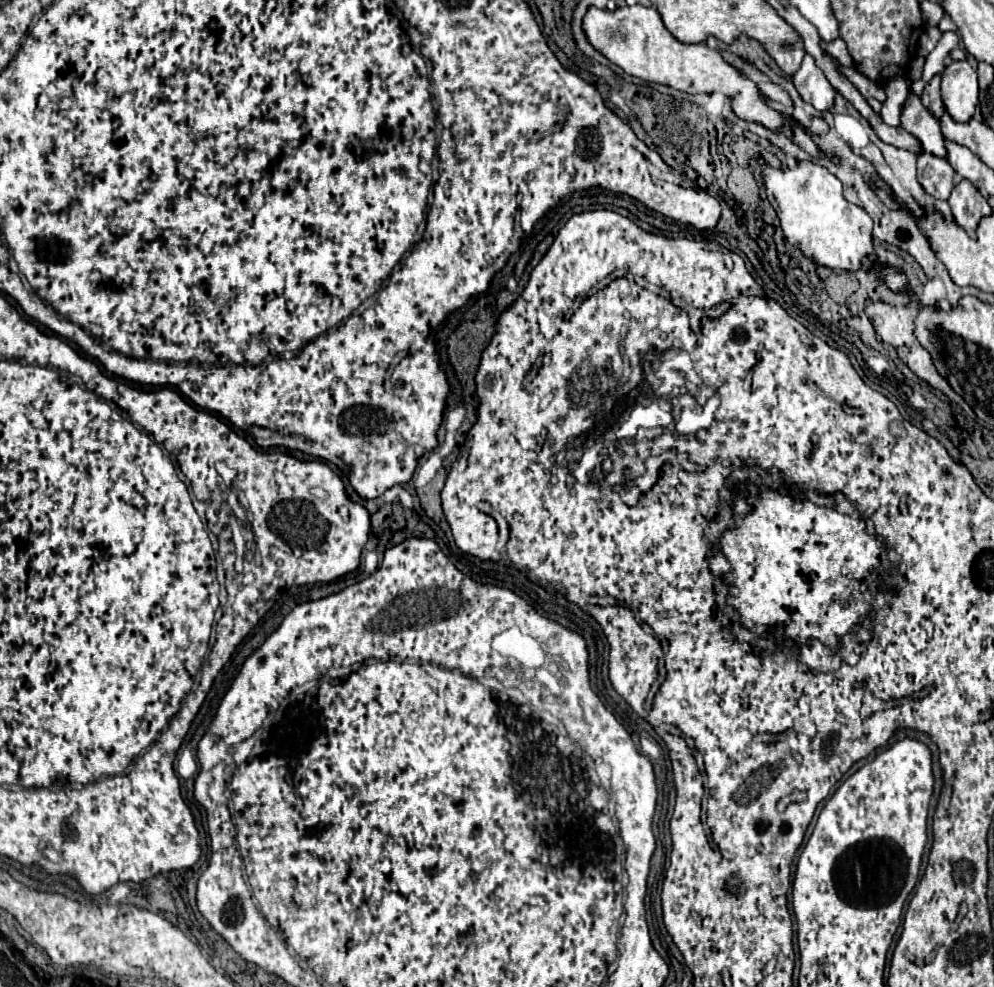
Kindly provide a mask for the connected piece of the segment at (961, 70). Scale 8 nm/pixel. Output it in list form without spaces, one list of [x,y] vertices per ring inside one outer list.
[[[952,62],[942,74],[942,100],[946,112],[958,122],[966,122],[974,116],[978,104],[978,76],[966,62]]]

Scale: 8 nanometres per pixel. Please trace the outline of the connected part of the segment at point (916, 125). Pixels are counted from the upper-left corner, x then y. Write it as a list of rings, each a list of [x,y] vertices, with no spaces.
[[[910,94],[908,100],[906,100],[906,106],[904,106],[904,112],[902,112],[902,128],[908,130],[910,134],[914,134],[920,142],[922,142],[922,148],[938,158],[946,158],[946,146],[944,146],[944,136],[940,132],[940,124],[936,122],[936,118],[922,106],[920,98],[916,94]]]

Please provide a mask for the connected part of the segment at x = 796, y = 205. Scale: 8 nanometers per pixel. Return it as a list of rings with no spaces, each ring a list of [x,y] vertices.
[[[762,162],[762,184],[766,188],[768,202],[780,218],[780,228],[786,240],[802,250],[808,260],[830,270],[856,272],[862,268],[864,258],[870,258],[872,264],[866,268],[866,272],[876,272],[886,288],[890,288],[894,294],[914,294],[902,270],[884,266],[876,260],[872,246],[872,218],[864,208],[850,204],[842,196],[842,182],[824,166],[814,162],[796,162],[794,168],[772,168],[770,164]]]

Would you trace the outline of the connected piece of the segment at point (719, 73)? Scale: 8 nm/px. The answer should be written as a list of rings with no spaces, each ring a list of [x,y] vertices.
[[[640,4],[636,6],[624,6],[624,8],[616,8],[614,12],[610,10],[600,10],[600,8],[594,8],[590,6],[584,14],[584,20],[582,20],[582,30],[588,38],[588,42],[594,46],[594,50],[598,50],[600,54],[604,54],[612,64],[620,66],[626,74],[630,76],[636,76],[640,80],[646,80],[646,82],[658,82],[658,84],[666,84],[674,90],[680,90],[680,92],[686,92],[686,94],[702,94],[702,92],[724,92],[732,98],[732,110],[738,118],[742,120],[748,120],[748,122],[758,122],[758,124],[764,124],[766,128],[778,128],[780,124],[792,124],[784,114],[776,112],[774,108],[770,108],[760,90],[754,86],[752,80],[744,78],[736,68],[732,68],[730,64],[726,64],[720,56],[718,50],[710,50],[706,44],[682,44],[678,42],[664,26],[660,14],[656,8],[644,8]]]

